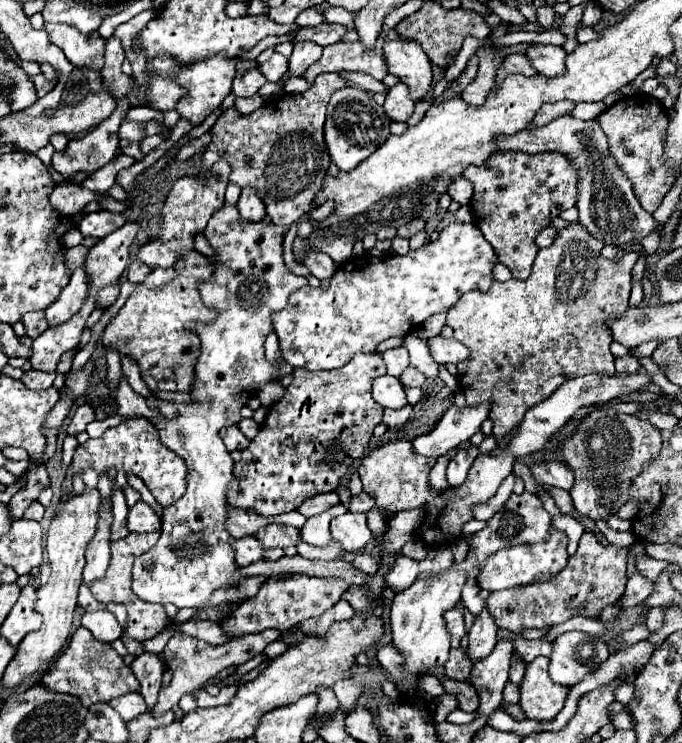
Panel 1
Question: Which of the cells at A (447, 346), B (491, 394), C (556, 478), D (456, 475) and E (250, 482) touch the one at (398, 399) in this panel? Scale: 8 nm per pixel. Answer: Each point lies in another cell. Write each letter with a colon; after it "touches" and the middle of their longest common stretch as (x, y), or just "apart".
A: apart
B: apart
C: apart
D: apart
E: touches (371, 391)

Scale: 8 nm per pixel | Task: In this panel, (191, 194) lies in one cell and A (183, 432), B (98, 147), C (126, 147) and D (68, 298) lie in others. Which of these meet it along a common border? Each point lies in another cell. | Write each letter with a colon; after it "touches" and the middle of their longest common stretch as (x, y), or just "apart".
A: touches (212, 216)
B: apart
C: apart
D: apart

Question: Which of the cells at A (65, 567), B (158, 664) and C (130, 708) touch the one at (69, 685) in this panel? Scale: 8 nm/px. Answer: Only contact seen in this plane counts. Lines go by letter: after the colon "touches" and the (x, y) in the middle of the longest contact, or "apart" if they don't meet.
A: touches (63, 649)
B: touches (136, 678)
C: touches (123, 695)

